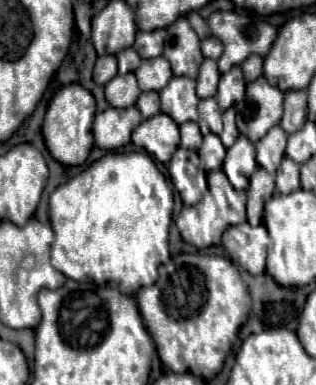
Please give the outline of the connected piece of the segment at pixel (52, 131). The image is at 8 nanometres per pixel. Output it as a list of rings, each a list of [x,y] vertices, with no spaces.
[[[78,83],[64,85],[50,101],[44,125],[42,125],[42,135],[46,141],[48,151],[52,153],[54,161],[60,165],[82,165],[88,159],[88,153],[94,145],[92,137],[92,121],[96,115],[96,101],[88,89],[84,89]]]

